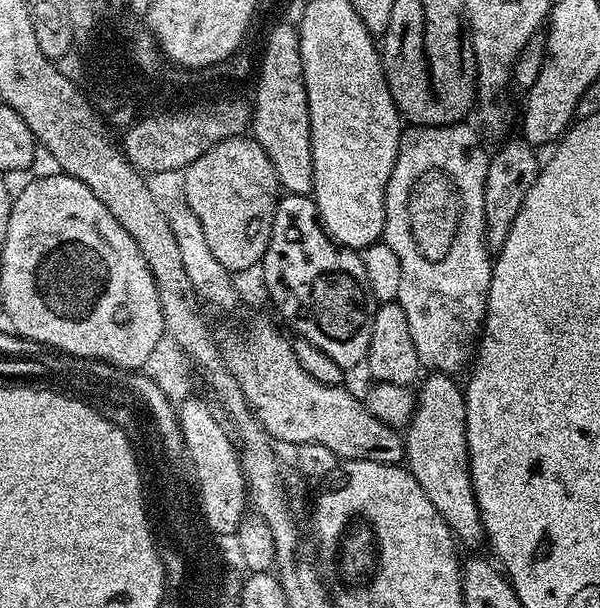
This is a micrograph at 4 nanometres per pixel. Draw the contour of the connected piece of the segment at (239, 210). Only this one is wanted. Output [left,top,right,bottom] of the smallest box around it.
[184,136,281,274]

